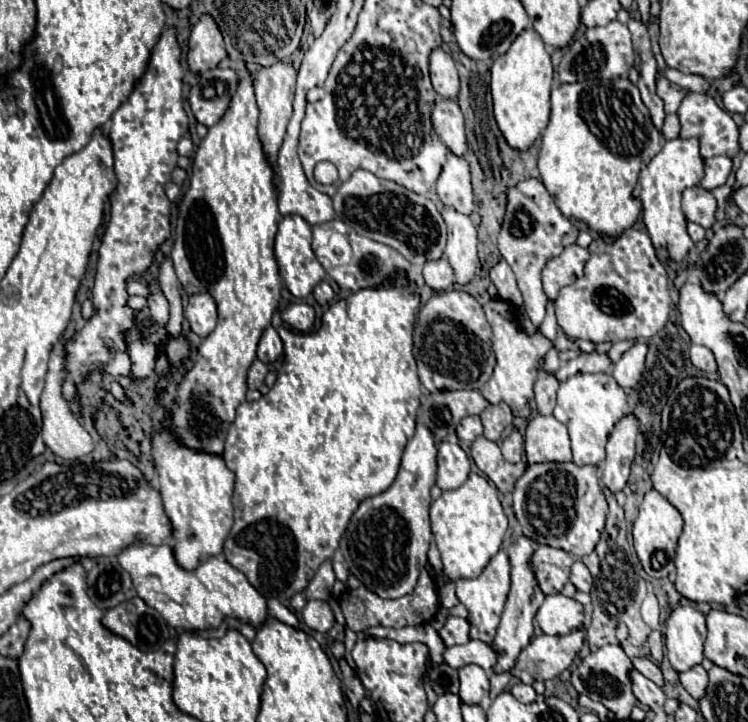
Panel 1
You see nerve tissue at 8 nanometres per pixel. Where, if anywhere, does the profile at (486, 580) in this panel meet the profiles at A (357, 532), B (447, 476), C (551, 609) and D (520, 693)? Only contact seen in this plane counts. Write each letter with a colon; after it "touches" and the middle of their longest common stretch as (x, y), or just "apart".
A: apart
B: apart
C: apart
D: apart

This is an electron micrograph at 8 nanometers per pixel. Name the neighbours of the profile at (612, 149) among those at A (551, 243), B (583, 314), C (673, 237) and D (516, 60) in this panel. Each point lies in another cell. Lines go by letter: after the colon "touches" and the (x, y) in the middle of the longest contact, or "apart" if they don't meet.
A: touches (554, 202)
B: touches (622, 232)
C: touches (634, 188)
D: touches (550, 111)

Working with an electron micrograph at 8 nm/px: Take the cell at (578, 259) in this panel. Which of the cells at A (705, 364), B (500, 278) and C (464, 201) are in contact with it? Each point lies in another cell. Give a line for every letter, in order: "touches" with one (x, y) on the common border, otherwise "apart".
A: apart
B: apart
C: apart

